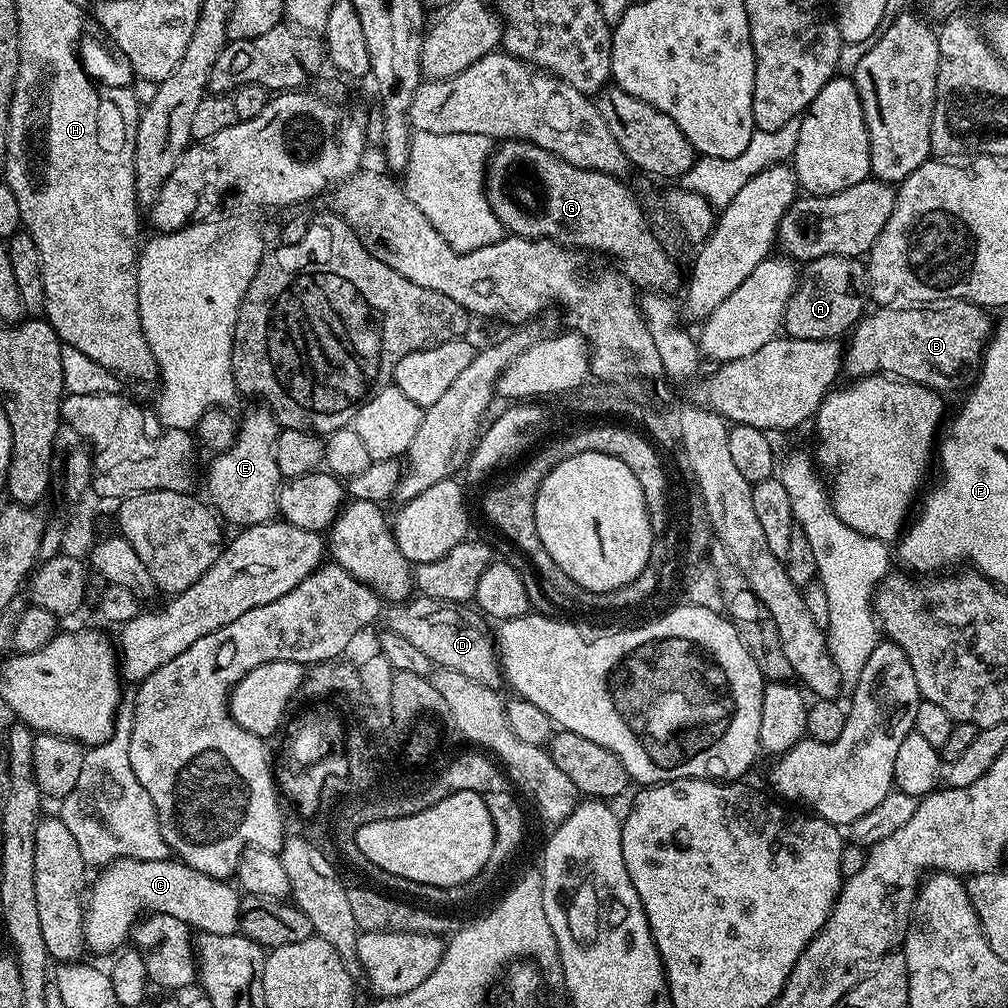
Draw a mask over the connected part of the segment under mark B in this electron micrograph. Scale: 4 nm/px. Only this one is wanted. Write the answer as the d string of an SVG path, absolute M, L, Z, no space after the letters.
M946 300L935 306L880 306L875 310L869 311L861 316L860 320L852 329L846 340L844 348L844 359L842 368L845 373L849 372L849 377L859 378L861 376L875 376L877 374L887 374L901 380L909 380L911 384L926 384L929 388L945 390L944 388L960 388L973 383L974 377L979 369L985 348L988 346L989 339L994 331L994 320L991 320L989 313L978 304L972 304L969 300Z

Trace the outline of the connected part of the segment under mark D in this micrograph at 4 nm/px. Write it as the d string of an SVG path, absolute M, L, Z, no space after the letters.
M421 595L395 603L389 608L389 631L413 643L422 654L430 658L433 665L456 670L466 678L494 689L503 685L503 673L491 625L489 628L489 621L477 609Z

